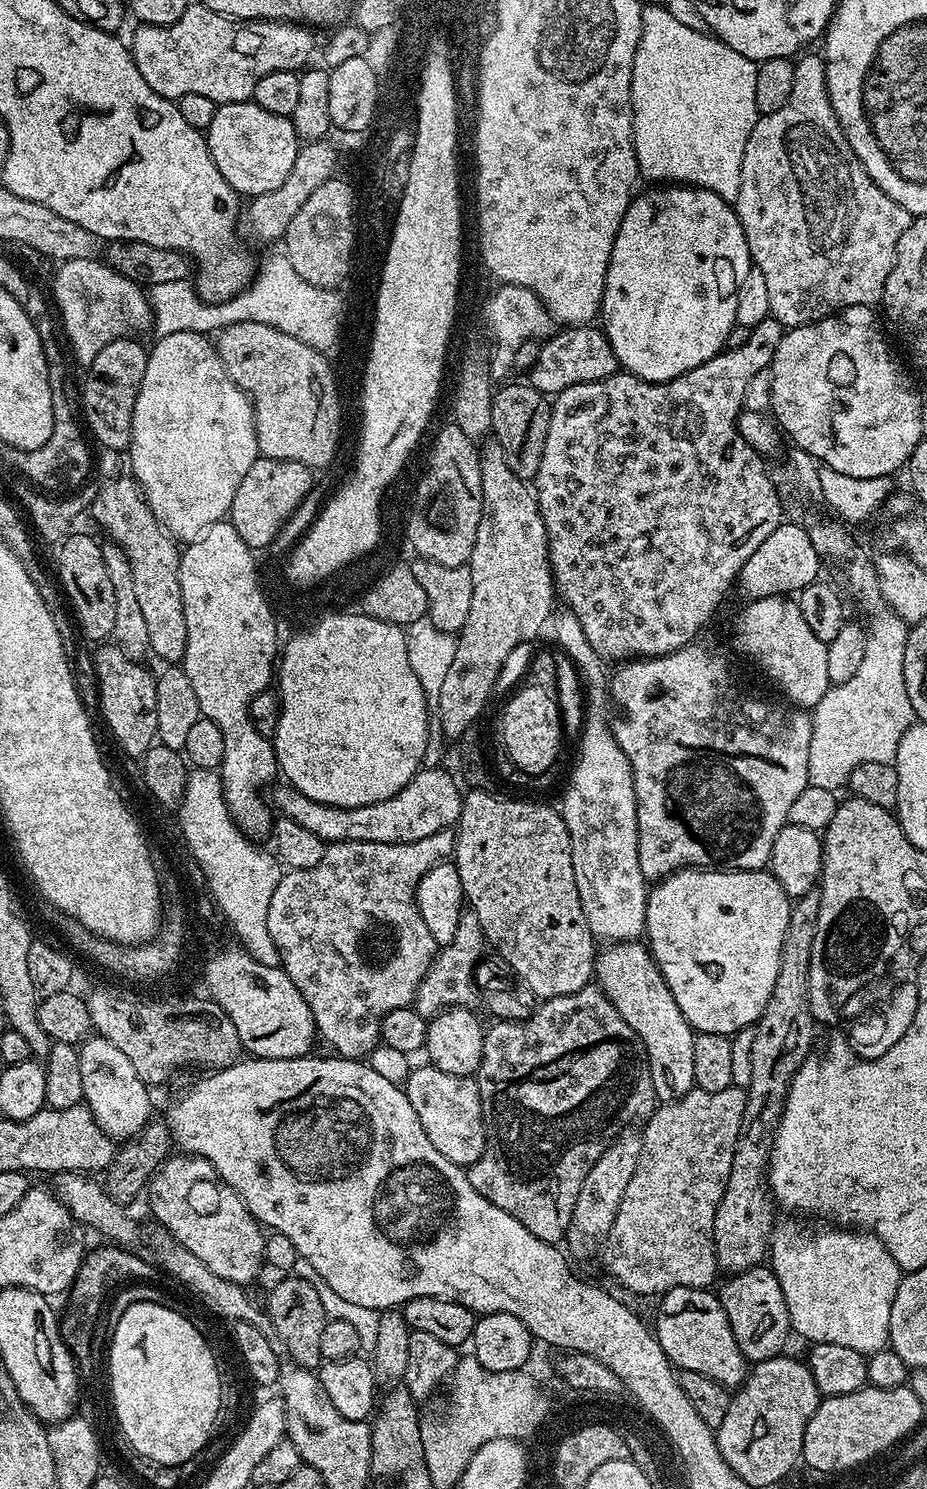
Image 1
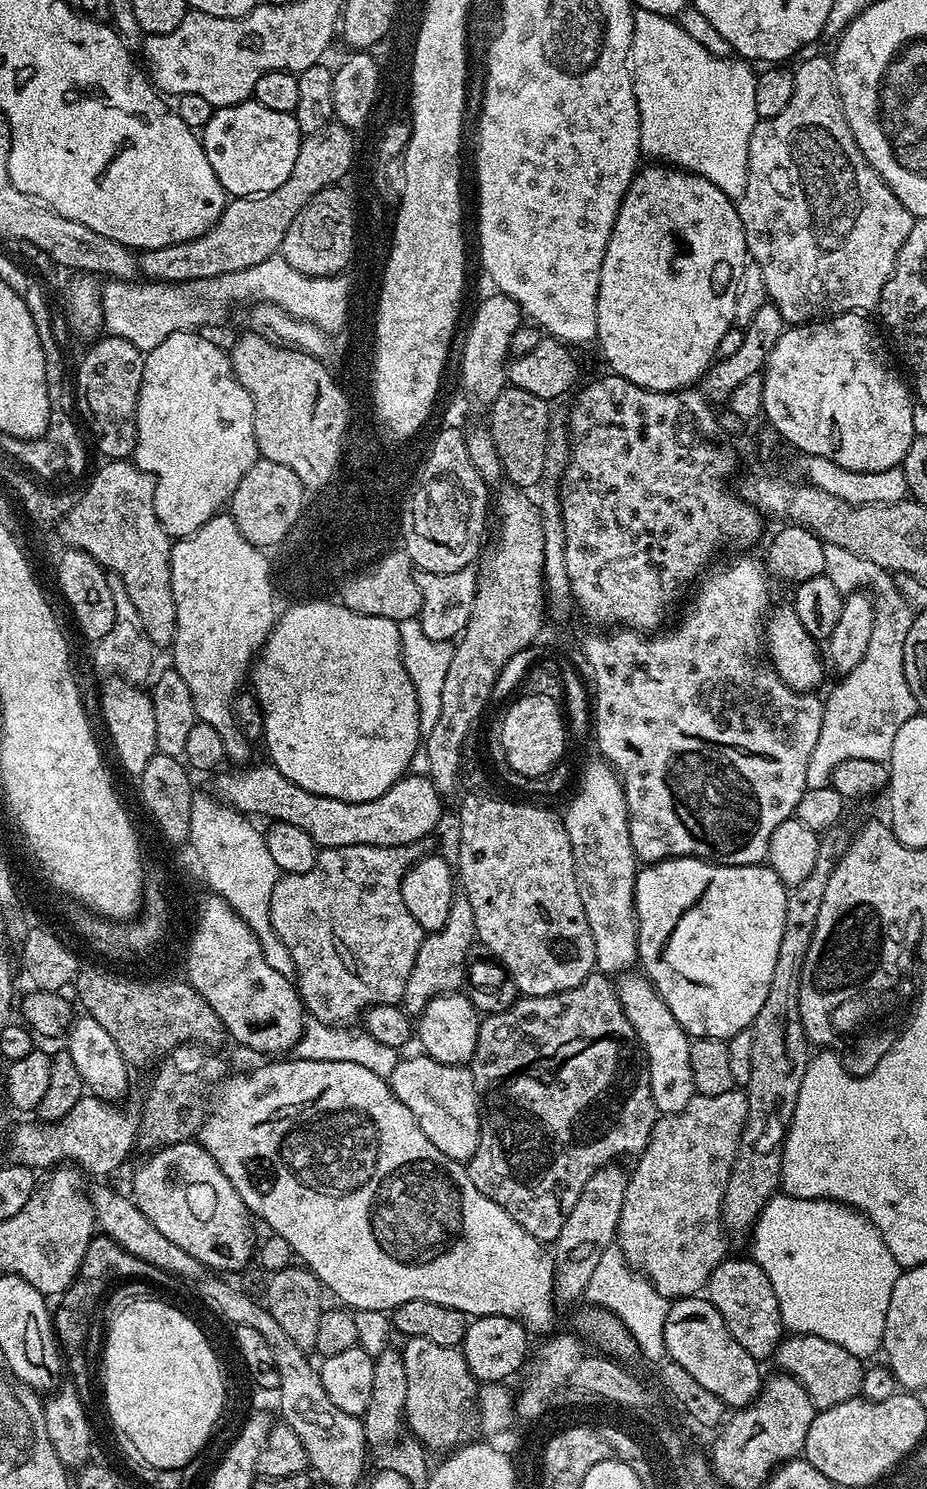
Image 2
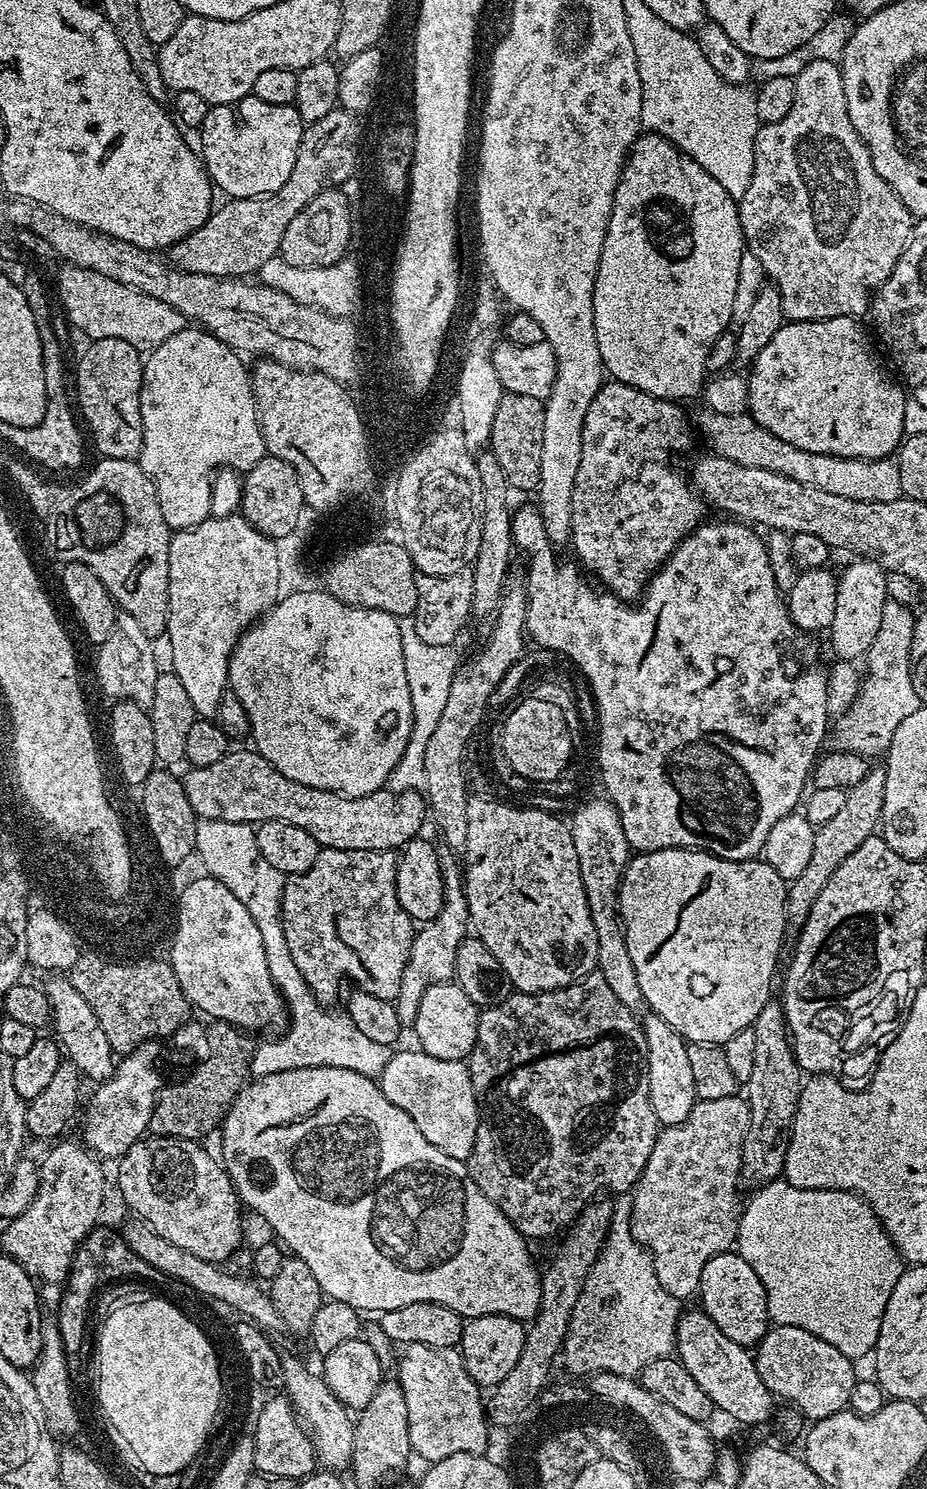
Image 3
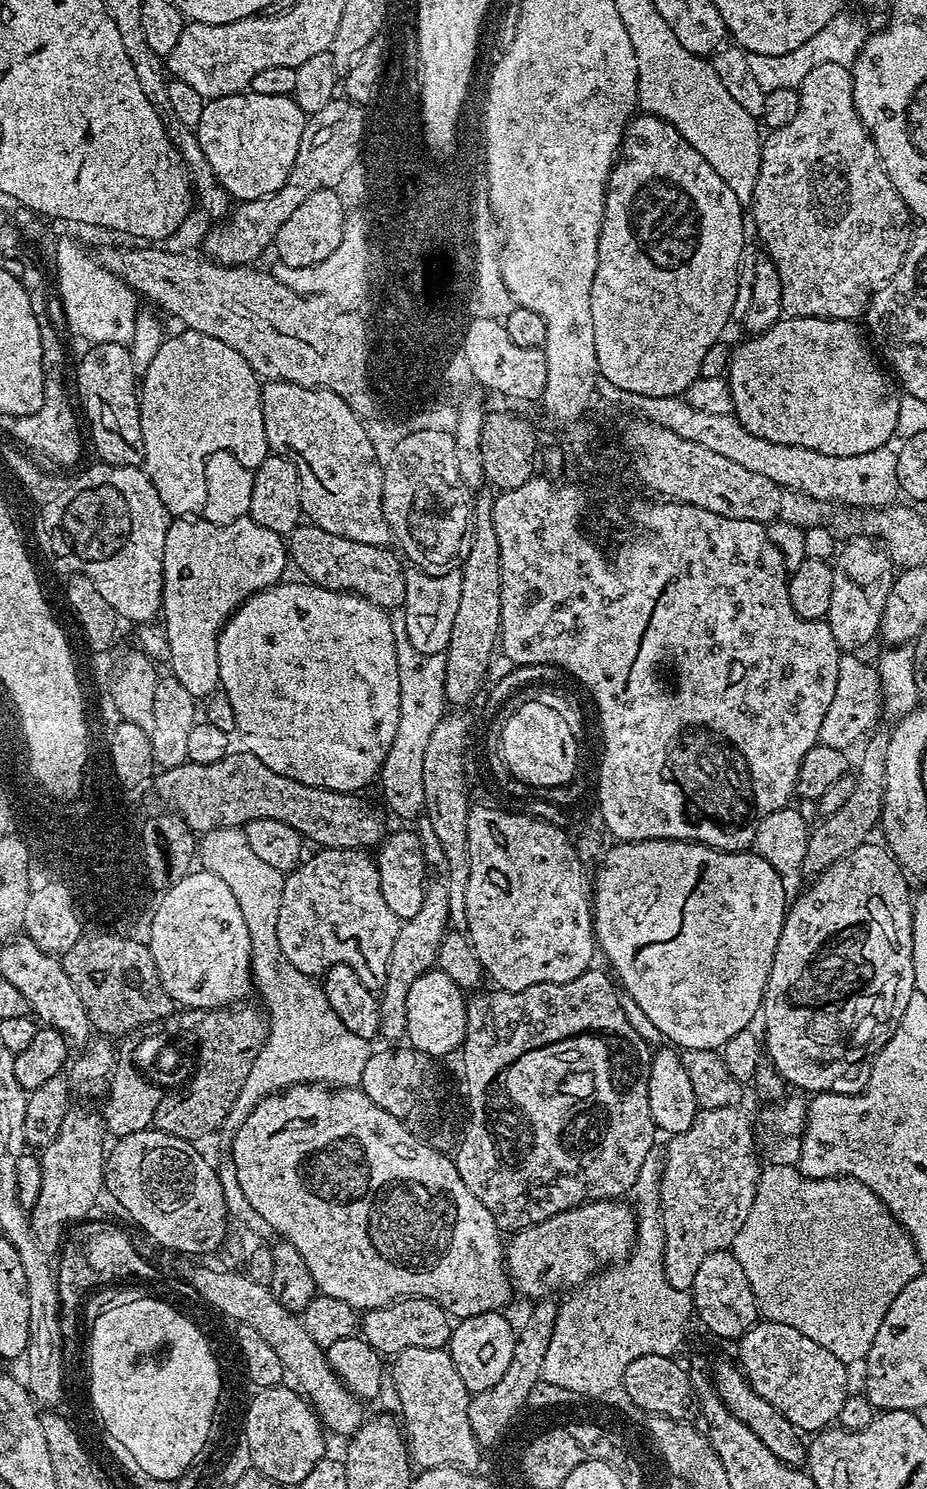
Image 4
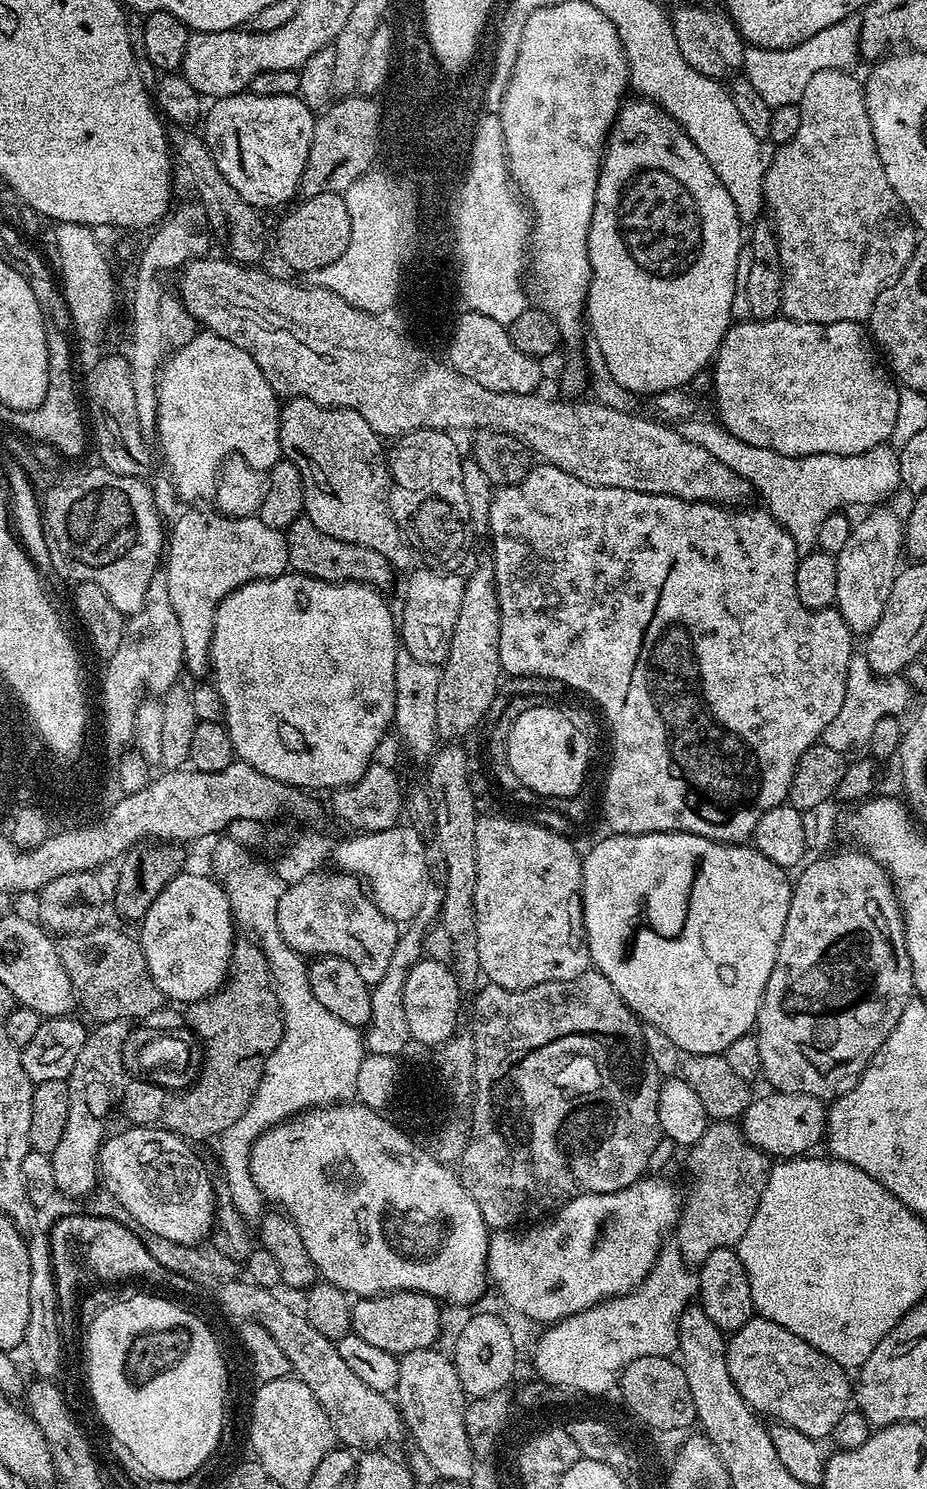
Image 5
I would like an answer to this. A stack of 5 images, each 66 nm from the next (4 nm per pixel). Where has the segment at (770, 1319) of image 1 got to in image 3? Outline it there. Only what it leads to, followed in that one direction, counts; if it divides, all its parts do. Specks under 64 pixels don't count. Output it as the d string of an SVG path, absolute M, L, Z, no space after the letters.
M729 1250L710 1258L702 1266L702 1278L698 1293L699 1307L738 1346L749 1350L755 1349L760 1340L768 1333L770 1317L768 1314L768 1295L762 1286L762 1278L754 1274L754 1266L742 1258L739 1251Z

